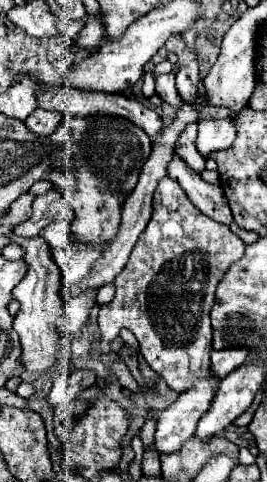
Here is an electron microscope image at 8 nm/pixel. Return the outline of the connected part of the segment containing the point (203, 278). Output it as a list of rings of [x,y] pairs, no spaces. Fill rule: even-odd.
[[[162,178],[156,186],[152,200],[152,218],[146,230],[140,234],[128,264],[116,276],[116,296],[106,306],[100,306],[98,326],[102,334],[100,352],[108,354],[108,342],[114,340],[120,328],[130,328],[140,342],[140,352],[148,366],[166,380],[168,388],[176,394],[192,388],[196,380],[210,378],[210,352],[212,352],[212,326],[210,310],[214,302],[216,286],[228,266],[242,258],[246,244],[224,224],[204,216],[184,194],[178,182]]]

